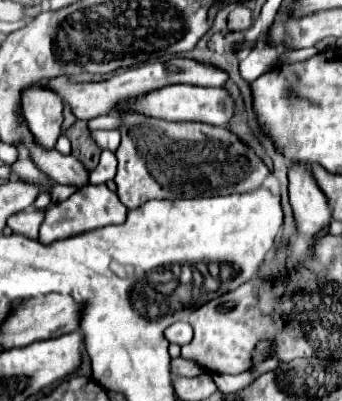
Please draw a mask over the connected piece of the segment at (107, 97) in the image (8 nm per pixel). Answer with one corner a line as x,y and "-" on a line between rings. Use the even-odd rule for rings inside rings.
173,57
167,61
143,63
139,67
121,71
119,75
113,75
111,79
105,79
105,81
77,83
71,77
53,77
53,79
47,79
45,85
61,93
61,99
65,101
67,107
71,107
71,113
77,119
93,119
99,115
111,115
113,109
117,109
121,101
131,101
133,97
137,97
137,93
149,93
149,89
161,89
173,83
189,83
189,85
199,85
199,87
223,87
227,79
229,79
227,71
215,65
207,65
195,59
187,59
187,57

